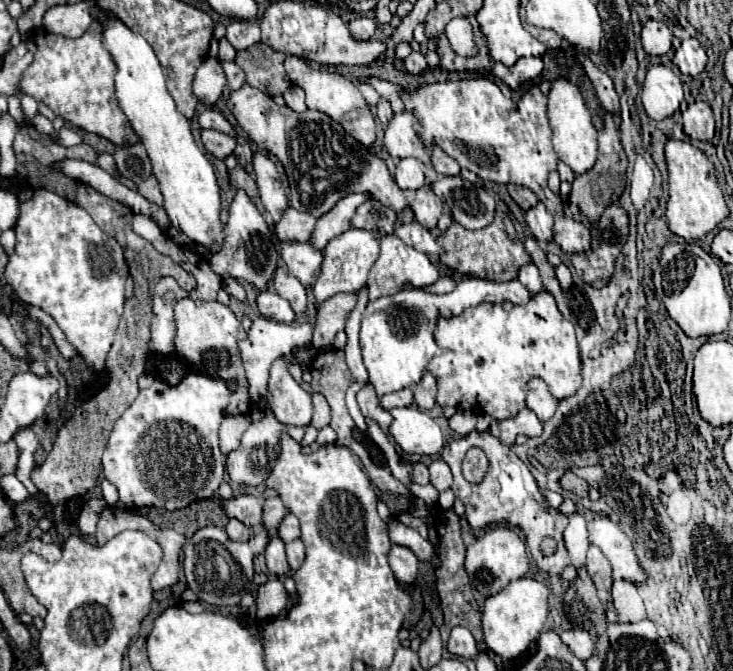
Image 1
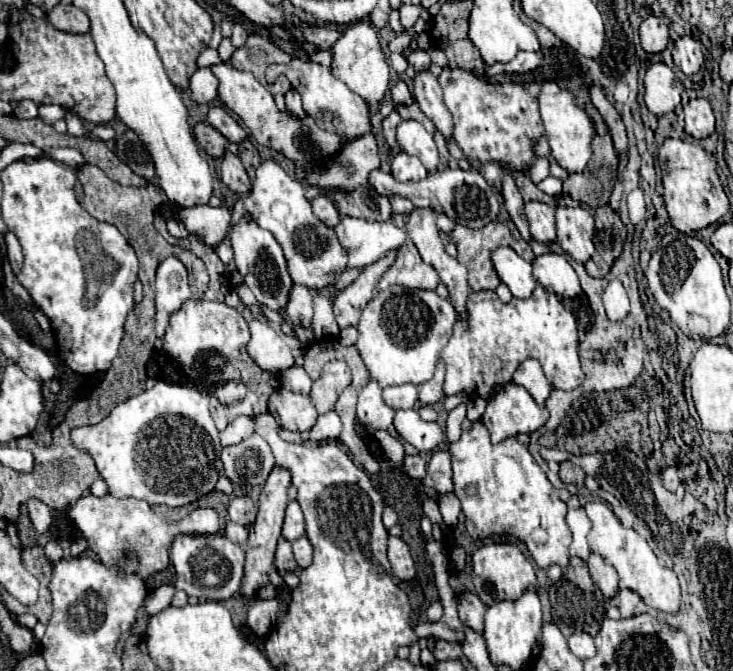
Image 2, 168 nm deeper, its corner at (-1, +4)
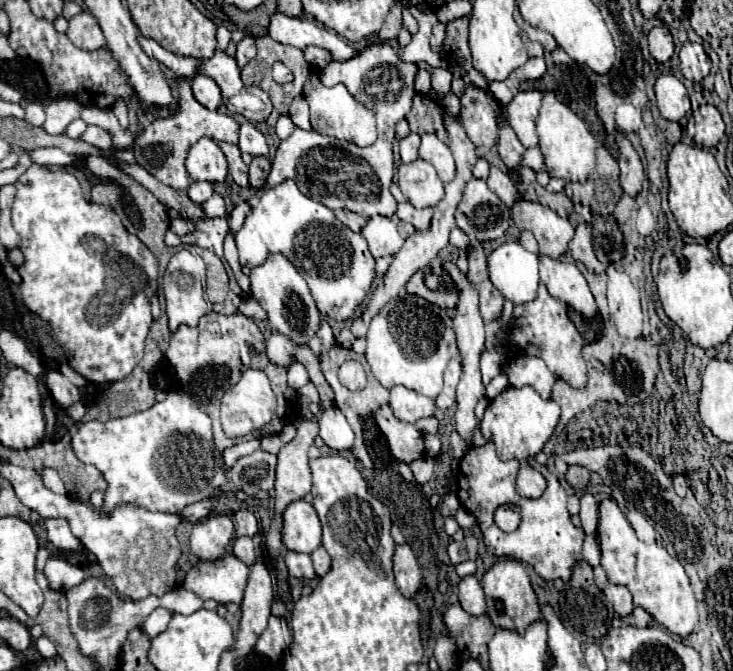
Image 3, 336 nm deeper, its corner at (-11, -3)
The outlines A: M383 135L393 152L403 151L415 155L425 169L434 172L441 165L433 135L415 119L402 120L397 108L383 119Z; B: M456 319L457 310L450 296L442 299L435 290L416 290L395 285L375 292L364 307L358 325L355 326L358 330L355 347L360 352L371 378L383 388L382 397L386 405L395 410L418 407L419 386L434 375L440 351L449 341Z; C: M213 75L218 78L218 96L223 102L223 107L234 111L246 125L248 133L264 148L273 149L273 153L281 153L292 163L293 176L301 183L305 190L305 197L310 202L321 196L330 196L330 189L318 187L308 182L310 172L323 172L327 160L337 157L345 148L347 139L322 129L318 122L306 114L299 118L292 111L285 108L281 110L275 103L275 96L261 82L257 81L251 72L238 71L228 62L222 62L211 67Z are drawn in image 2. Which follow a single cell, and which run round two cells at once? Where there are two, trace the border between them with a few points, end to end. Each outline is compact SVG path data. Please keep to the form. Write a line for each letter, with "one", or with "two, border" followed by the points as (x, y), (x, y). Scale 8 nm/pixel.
A: two, border (401, 119), (394, 130), (395, 141), (400, 150)
B: two, border (418, 386), (408, 382), (383, 388)
C: one

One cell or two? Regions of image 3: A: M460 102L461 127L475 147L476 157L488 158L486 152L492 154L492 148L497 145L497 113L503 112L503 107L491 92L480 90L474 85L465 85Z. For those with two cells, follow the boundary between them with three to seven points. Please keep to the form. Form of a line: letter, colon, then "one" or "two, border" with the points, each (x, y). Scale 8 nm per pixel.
A: one

